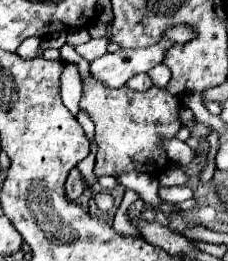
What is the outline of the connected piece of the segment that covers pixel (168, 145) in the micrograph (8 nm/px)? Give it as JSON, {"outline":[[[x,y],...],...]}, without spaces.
{"outline":[[[177,138],[164,140],[164,149],[171,161],[177,162],[179,166],[188,165],[195,157],[194,151]]]}

